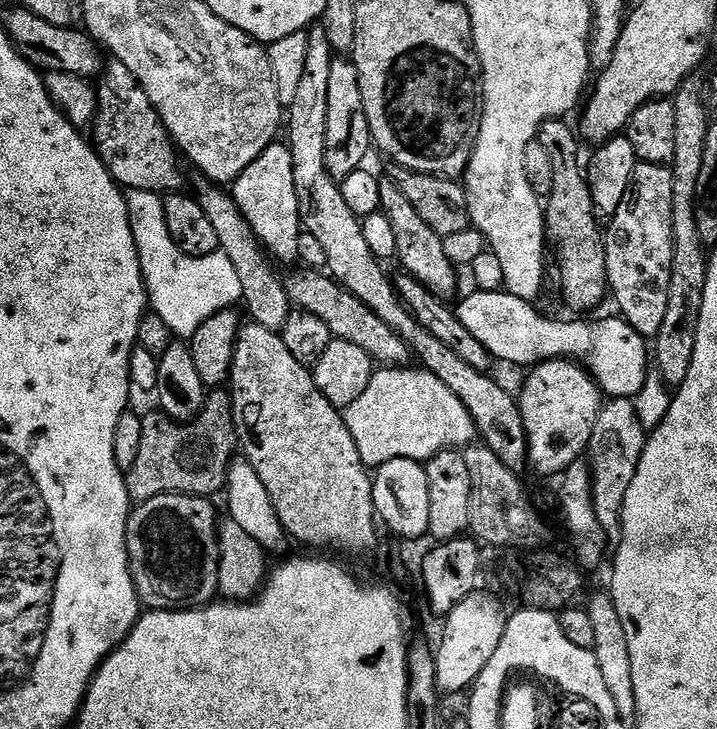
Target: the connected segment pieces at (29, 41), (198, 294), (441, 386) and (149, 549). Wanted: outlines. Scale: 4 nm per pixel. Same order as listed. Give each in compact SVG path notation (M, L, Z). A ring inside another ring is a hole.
M23 6L7 9L3 16L2 26L8 31L12 43L41 73L78 74L87 80L99 77L103 73L105 55L101 46L88 35L87 31L76 26L70 28L54 26Z
M127 189L124 197L126 202L126 210L130 214L130 230L134 234L134 242L138 246L138 258L142 266L142 274L144 275L144 289L148 291L148 303L151 311L158 314L158 318L162 318L162 322L166 322L166 326L170 326L173 337L191 338L198 326L202 326L202 322L206 322L206 318L214 318L214 314L218 314L223 308L232 308L239 305L242 300L242 282L238 278L237 272L234 270L234 262L230 262L230 258L226 258L224 251L215 252L209 256L187 256L180 247L174 242L174 238L170 238L170 226L166 226L166 210L164 209L164 196L159 192L151 192L150 190L134 190Z
M384 366L373 371L370 386L366 386L355 402L350 402L350 406L343 409L342 415L358 446L358 454L362 454L362 462L369 470L375 470L394 458L427 462L431 456L448 448L467 448L478 436L476 417L464 405L462 398L458 398L458 394L454 394L446 382L419 366Z
M167 492L158 498L150 498L150 502L135 505L128 517L126 530L126 546L128 547L128 563L132 565L132 579L136 581L136 592L140 595L140 603L148 610L183 610L185 608L202 608L217 599L220 590L220 537L218 535L218 515L211 499L202 496L183 496L177 492Z

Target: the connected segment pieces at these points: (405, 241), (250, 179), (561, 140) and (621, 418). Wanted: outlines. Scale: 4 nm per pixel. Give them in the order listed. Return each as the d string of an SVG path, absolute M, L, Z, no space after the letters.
M389 178L380 182L380 211L390 218L390 227L394 229L394 242L396 243L395 259L407 275L413 276L422 286L426 286L435 296L451 297L456 288L457 265L446 254L444 237L438 235L414 210L413 203L409 201L402 190Z
M273 142L242 170L242 174L230 185L230 195L232 201L238 206L238 210L246 218L246 222L259 237L261 244L277 261L281 260L284 264L296 264L299 261L298 238L302 231L300 223L300 211L298 210L298 190L294 190L294 158L290 154L287 143Z
M567 119L548 120L540 127L538 142L550 150L554 162L554 190L546 198L544 226L560 251L560 288L573 313L588 314L609 295L606 246L601 221L590 194L585 165L580 164L581 137Z
M632 398L609 399L598 414L598 422L594 426L594 434L586 453L592 469L592 496L596 499L598 522L612 542L619 541L620 515L626 502L626 490L630 490L630 482L634 482L634 474L638 474L638 462L642 462L649 437L646 428L644 432L636 403Z

